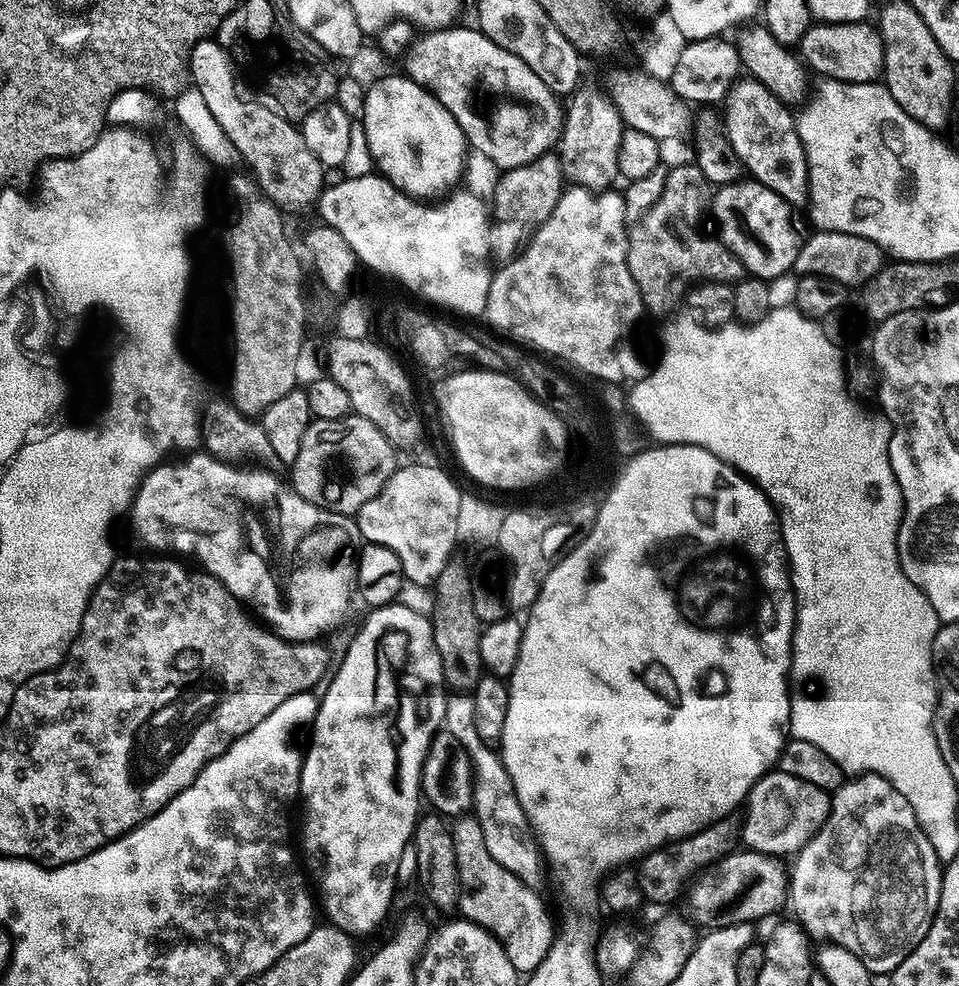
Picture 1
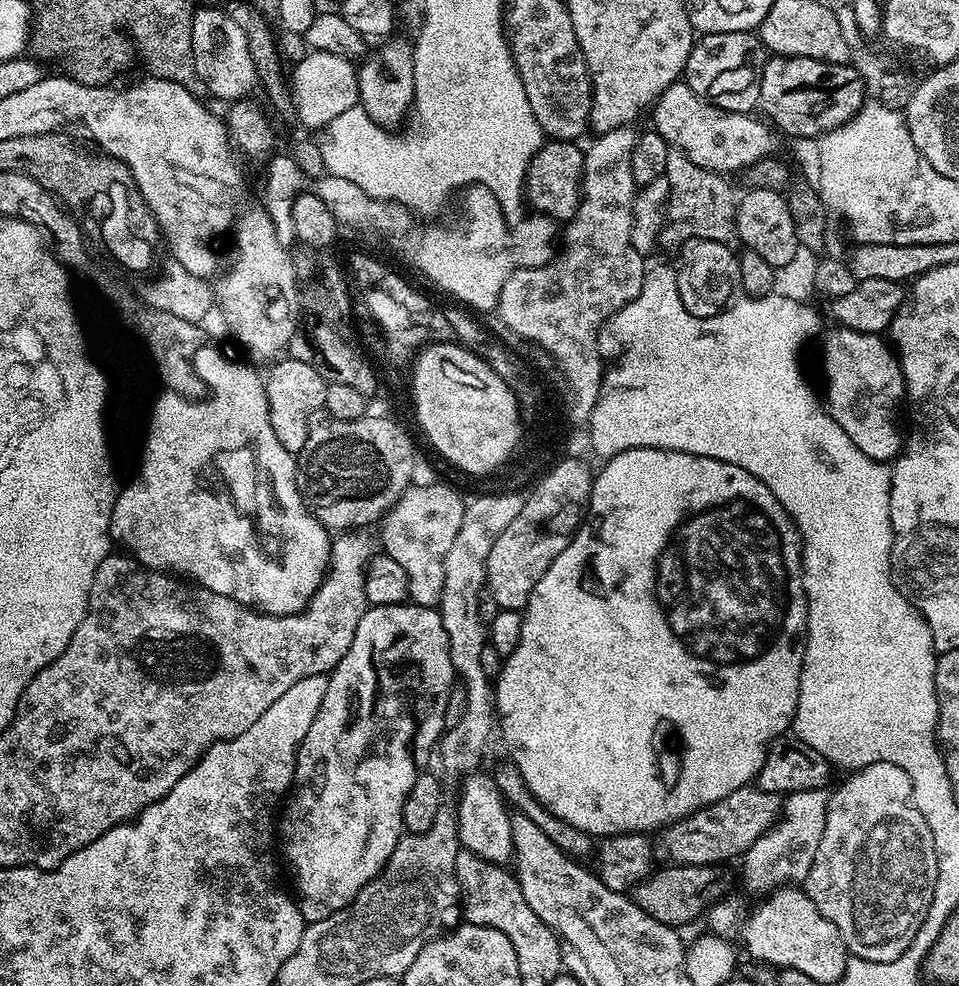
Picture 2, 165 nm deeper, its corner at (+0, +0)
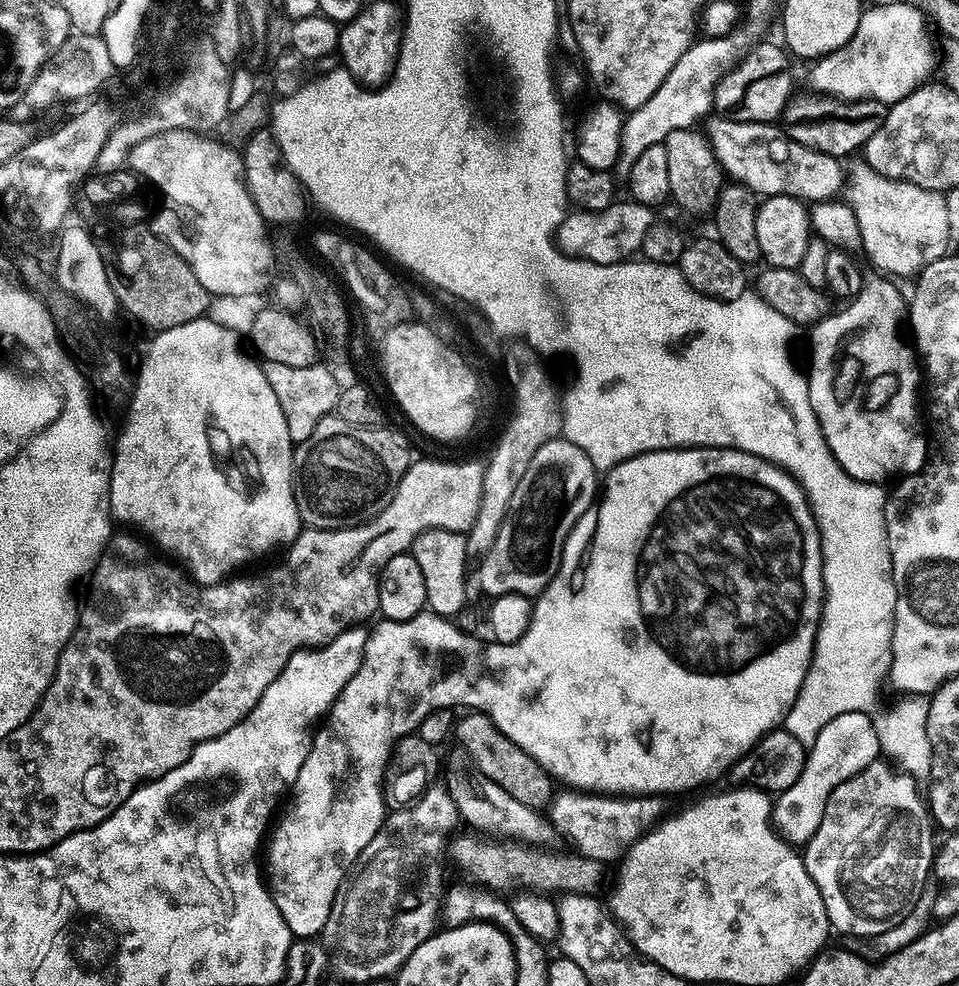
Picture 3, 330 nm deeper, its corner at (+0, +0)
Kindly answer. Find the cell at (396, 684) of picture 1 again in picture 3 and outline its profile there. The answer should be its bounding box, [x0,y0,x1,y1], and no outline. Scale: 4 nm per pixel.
[266,448,824,938]

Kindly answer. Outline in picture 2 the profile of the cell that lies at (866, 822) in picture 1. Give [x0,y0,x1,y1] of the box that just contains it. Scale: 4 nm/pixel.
[802,762,938,964]

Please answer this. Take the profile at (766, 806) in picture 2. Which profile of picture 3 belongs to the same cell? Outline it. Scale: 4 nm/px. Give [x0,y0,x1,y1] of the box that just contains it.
[550,790,669,865]

